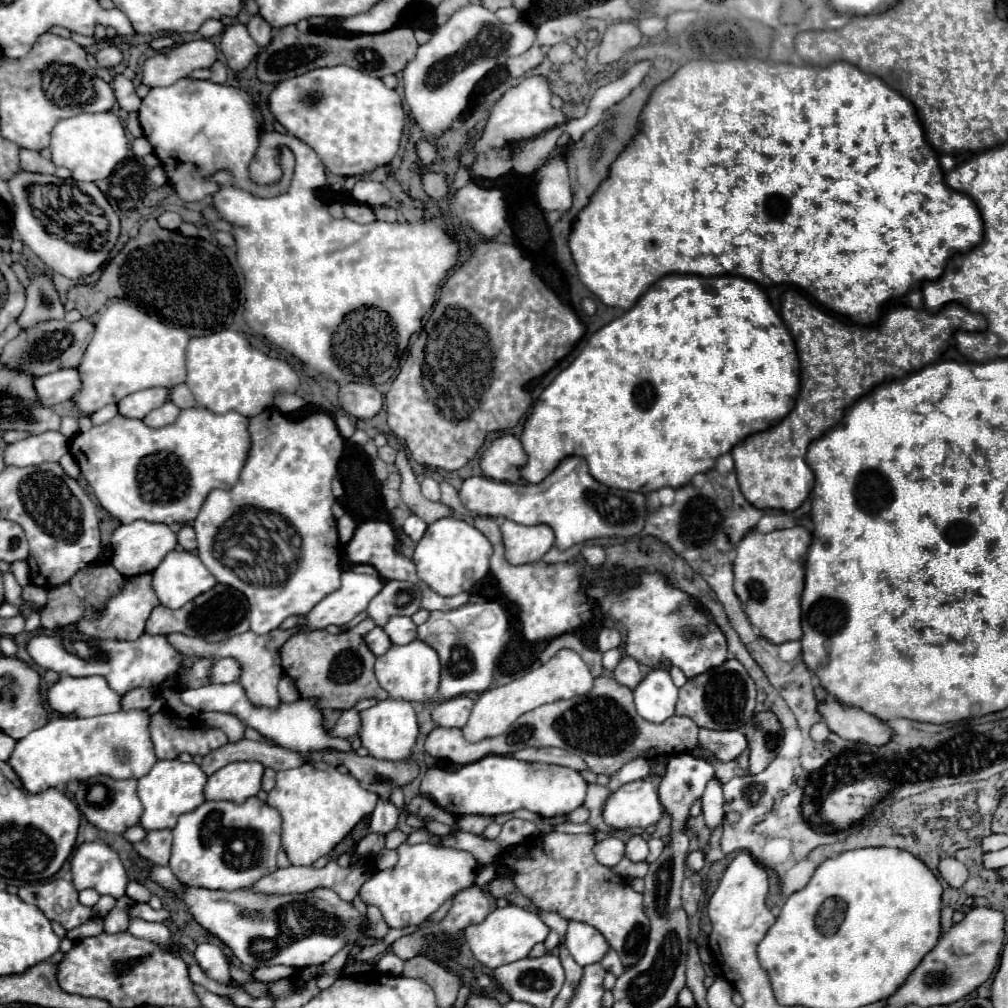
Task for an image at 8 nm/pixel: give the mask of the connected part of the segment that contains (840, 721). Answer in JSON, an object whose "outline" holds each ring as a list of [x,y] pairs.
{"outline":[[[837,699],[817,703],[817,711],[821,713],[827,727],[843,739],[881,745],[891,737],[891,729],[887,729],[881,719],[861,711],[859,707],[843,705]]]}

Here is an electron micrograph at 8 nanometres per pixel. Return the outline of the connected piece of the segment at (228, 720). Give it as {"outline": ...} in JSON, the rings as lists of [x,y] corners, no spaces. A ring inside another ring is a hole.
{"outline":[[[203,713],[201,717],[203,717],[205,723],[209,721],[211,727],[217,727],[217,729],[225,731],[231,743],[237,743],[237,741],[243,739],[243,729],[245,727],[243,727],[243,723],[237,717],[225,715],[225,713]]]}

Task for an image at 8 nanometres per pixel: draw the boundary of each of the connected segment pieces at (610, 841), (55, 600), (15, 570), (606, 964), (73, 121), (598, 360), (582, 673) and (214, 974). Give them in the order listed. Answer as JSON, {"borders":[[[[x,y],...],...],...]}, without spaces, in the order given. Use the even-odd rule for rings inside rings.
{"borders":[[[[613,835],[603,841],[597,841],[593,847],[597,861],[605,867],[615,867],[621,861],[621,849],[623,849],[621,845],[625,845],[625,843],[621,843],[621,839],[617,839]]],[[[89,565],[77,571],[77,575],[69,583],[63,583],[61,587],[55,587],[49,591],[49,601],[41,611],[41,625],[45,629],[55,629],[59,625],[65,627],[65,625],[77,623],[89,607],[101,601],[107,601],[109,597],[119,593],[123,583],[125,583],[125,577],[113,565]]],[[[13,561],[11,563],[11,573],[15,575],[15,579],[21,587],[29,585],[29,565],[27,565],[27,561]]],[[[609,949],[607,953],[605,953],[605,957],[601,959],[601,965],[603,965],[603,969],[605,971],[611,971],[615,977],[619,977],[621,973],[623,973],[623,963],[621,963],[621,959],[619,959],[619,955],[613,951],[613,949]]],[[[81,113],[69,119],[61,119],[51,131],[51,161],[57,167],[73,171],[75,181],[99,181],[109,177],[116,166],[129,157],[129,141],[119,117],[107,113]]],[[[669,273],[661,277],[657,283],[649,287],[647,293],[643,293],[637,303],[619,319],[613,319],[599,331],[595,331],[587,345],[581,349],[581,353],[565,367],[539,395],[539,399],[533,405],[531,415],[525,421],[525,439],[521,435],[523,449],[527,453],[527,463],[519,469],[521,477],[525,477],[527,483],[541,483],[565,455],[581,455],[589,463],[591,475],[605,483],[607,487],[617,487],[623,491],[641,491],[649,495],[651,491],[657,491],[661,487],[683,487],[691,481],[693,475],[705,473],[713,469],[719,455],[729,453],[741,439],[765,431],[777,421],[781,421],[791,409],[797,399],[799,391],[799,359],[795,351],[795,343],[791,333],[787,331],[781,317],[773,311],[766,293],[762,288],[749,279],[735,277],[735,275],[717,275],[717,277],[701,277],[701,275],[679,275]]],[[[561,649],[549,663],[537,668],[529,669],[522,677],[514,679],[501,687],[487,689],[485,693],[479,695],[471,717],[467,725],[463,727],[463,737],[469,743],[487,739],[487,737],[497,737],[503,735],[509,725],[521,717],[523,713],[543,705],[543,703],[553,703],[559,699],[571,699],[575,695],[585,695],[593,687],[593,675],[585,661],[573,651],[573,649]]],[[[201,943],[195,949],[193,957],[197,959],[199,967],[207,973],[209,979],[213,979],[217,983],[223,983],[223,985],[235,985],[235,981],[229,975],[229,969],[227,969],[227,959],[217,945]]]]}

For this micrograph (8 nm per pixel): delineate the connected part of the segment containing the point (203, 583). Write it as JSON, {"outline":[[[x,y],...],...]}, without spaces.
{"outline":[[[169,551],[151,573],[153,591],[161,605],[183,607],[189,599],[215,587],[215,577],[191,551]]]}

